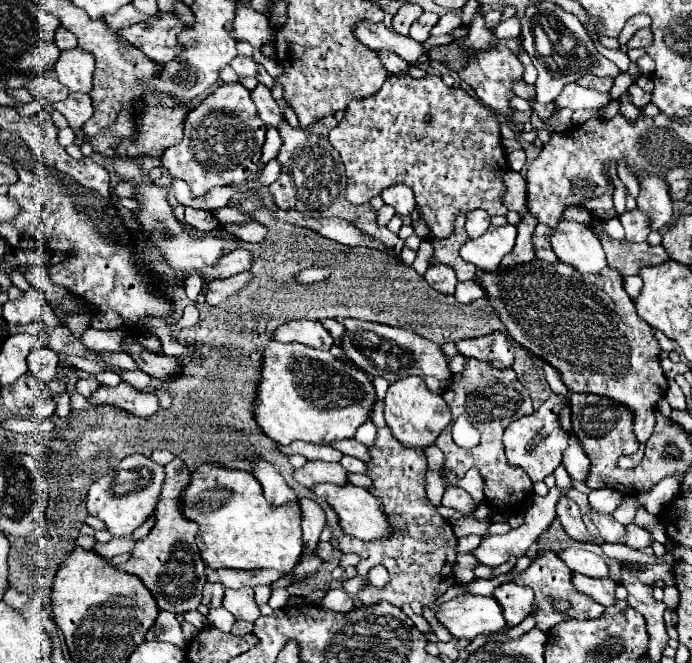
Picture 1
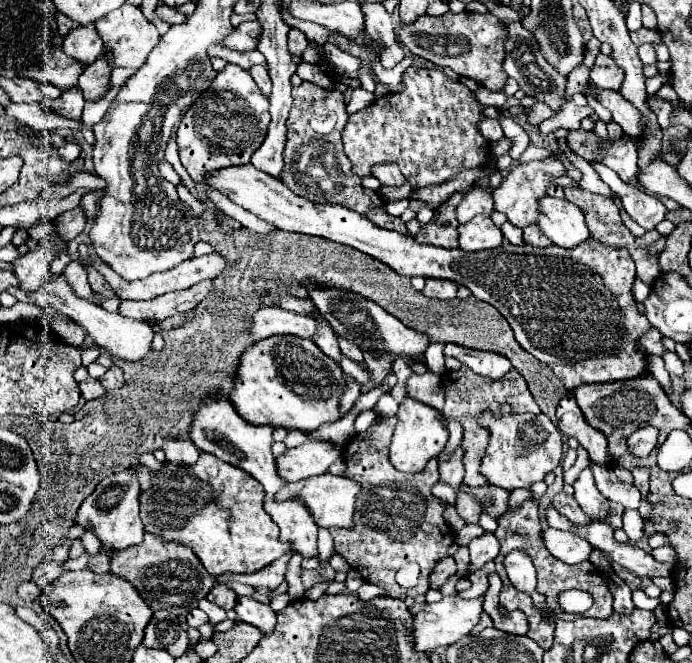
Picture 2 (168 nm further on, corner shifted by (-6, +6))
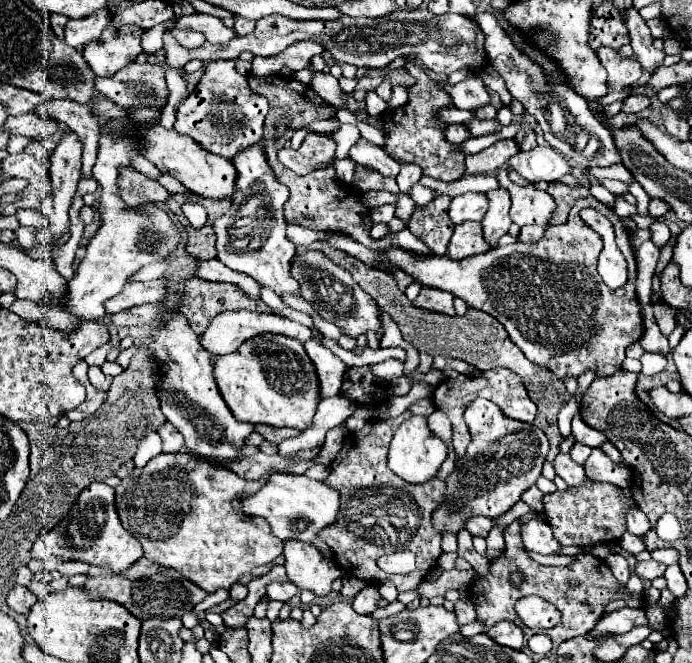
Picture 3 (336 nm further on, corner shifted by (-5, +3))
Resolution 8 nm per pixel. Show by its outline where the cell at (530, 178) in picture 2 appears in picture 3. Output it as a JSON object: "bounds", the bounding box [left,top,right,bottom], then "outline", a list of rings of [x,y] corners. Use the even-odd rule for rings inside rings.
{"bounds":[483,187,511,247],"outline":[[[499,187],[489,191],[487,199],[489,199],[489,211],[483,219],[483,237],[491,247],[497,247],[499,237],[503,237],[511,227],[511,219],[509,219],[511,197],[505,189]]]}

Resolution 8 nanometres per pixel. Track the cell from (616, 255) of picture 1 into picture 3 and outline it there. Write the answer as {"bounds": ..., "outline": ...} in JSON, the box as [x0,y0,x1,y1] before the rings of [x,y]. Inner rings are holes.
{"bounds":[547,181,589,225],"outline":[[[557,181],[557,183],[549,183],[549,187],[547,187],[547,193],[555,199],[555,211],[553,211],[553,221],[549,221],[551,225],[559,225],[559,223],[565,223],[567,221],[567,213],[569,213],[569,209],[573,207],[573,201],[577,199],[577,197],[587,197],[589,195],[589,191],[587,191],[587,187],[569,187],[569,185],[565,185],[565,183],[561,183],[561,181]]]}

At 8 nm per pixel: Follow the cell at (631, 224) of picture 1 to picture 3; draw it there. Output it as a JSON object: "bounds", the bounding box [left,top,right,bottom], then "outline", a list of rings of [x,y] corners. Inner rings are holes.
{"bounds":[649,199,671,219],"outline":[[[657,199],[649,201],[649,215],[659,219],[659,217],[665,217],[669,211],[671,209],[669,209],[669,205],[665,205],[665,201],[657,201]]]}

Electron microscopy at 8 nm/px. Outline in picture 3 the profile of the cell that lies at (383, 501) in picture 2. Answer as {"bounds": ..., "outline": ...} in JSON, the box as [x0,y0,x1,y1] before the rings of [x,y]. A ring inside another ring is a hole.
{"bounds":[319,410,445,591],"outline":[[[407,410],[395,419],[369,421],[361,431],[349,433],[343,439],[343,447],[333,459],[331,473],[325,479],[325,485],[333,485],[333,489],[341,493],[341,509],[337,521],[319,533],[319,537],[331,547],[341,569],[371,585],[393,579],[393,575],[377,567],[379,555],[413,551],[417,555],[417,571],[403,577],[395,575],[397,591],[409,591],[421,583],[433,569],[433,561],[441,555],[441,533],[433,529],[431,513],[443,501],[445,483],[427,481],[425,485],[411,485],[401,481],[401,477],[387,467],[387,449],[395,428],[411,416]]]}

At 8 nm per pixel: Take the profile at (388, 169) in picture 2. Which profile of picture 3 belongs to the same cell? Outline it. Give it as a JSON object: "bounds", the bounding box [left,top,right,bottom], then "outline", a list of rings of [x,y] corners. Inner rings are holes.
{"bounds":[349,137,399,177],"outline":[[[359,137],[357,143],[349,149],[349,157],[355,163],[367,165],[371,169],[377,169],[385,177],[397,177],[397,173],[399,173],[397,161],[393,161],[381,147],[365,141],[363,137]]]}

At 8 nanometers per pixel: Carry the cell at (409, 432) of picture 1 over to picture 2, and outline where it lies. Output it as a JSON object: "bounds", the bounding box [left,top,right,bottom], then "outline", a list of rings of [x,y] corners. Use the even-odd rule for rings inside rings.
{"bounds":[390,396,448,472],"outline":[[[404,396],[398,408],[398,424],[390,444],[390,462],[402,472],[420,472],[430,458],[440,454],[446,442],[448,442],[448,426],[442,414],[420,400]]]}

